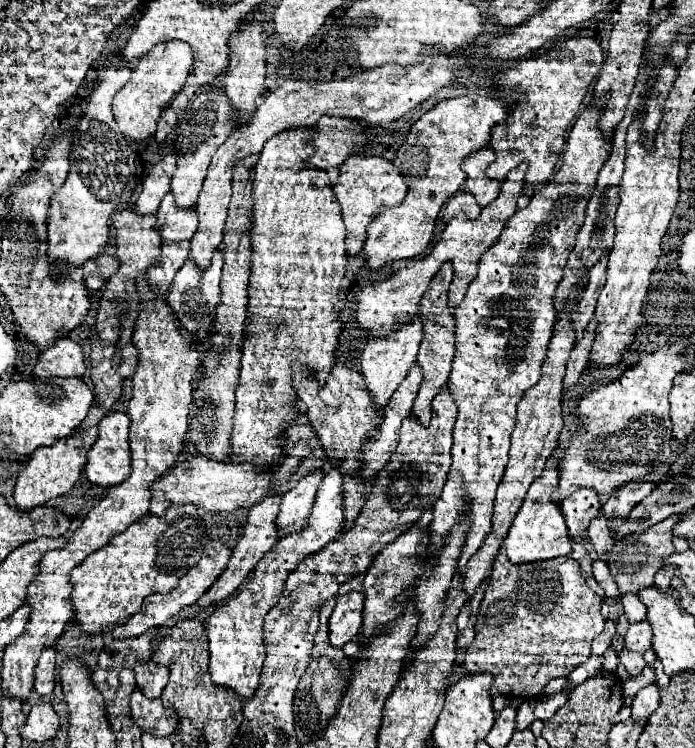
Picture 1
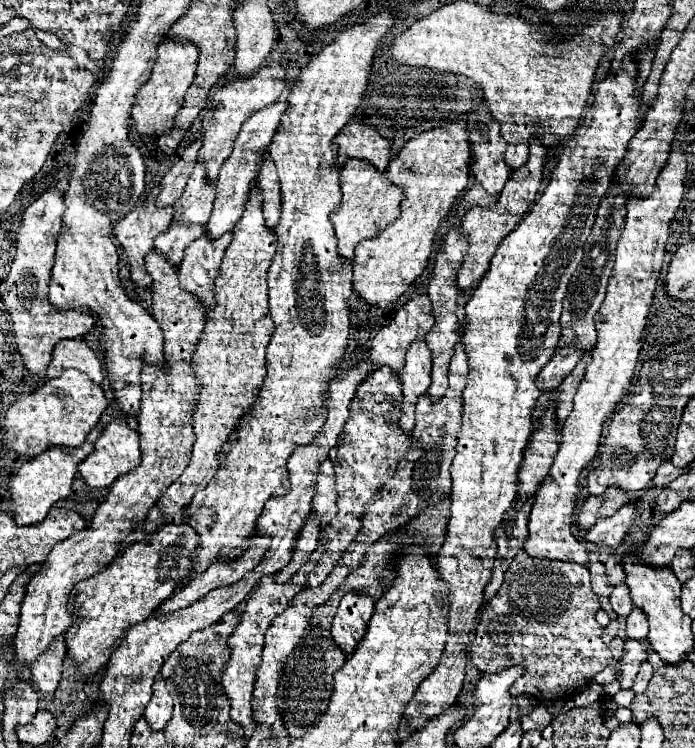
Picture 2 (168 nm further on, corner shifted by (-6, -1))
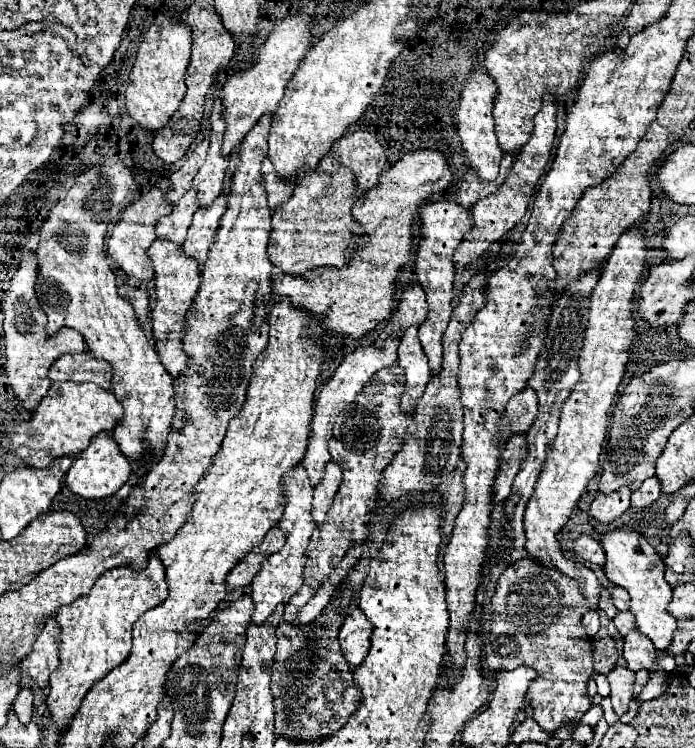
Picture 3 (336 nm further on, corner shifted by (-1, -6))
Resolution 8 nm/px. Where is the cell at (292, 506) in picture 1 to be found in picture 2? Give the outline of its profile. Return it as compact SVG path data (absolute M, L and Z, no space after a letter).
M326 459L320 463L320 471L316 475L316 493L312 497L312 517L320 521L320 527L324 527L338 511L336 507L338 491L334 483L334 471L332 461Z

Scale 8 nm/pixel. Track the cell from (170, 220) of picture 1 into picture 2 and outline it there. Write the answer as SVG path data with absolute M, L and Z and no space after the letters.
M194 167L182 197L174 205L174 221L204 225L212 211L212 203L216 197L214 191L214 183L206 181L204 167Z

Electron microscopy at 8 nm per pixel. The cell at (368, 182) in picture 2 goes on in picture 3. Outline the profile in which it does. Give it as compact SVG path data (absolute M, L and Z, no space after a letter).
M341 168L335 176L321 170L305 172L303 180L293 190L293 196L273 212L273 230L267 246L269 260L285 274L293 276L303 276L309 270L323 266L343 268L349 244L361 238L355 234L359 224L355 224L351 216L355 200L355 176L351 176L347 168Z

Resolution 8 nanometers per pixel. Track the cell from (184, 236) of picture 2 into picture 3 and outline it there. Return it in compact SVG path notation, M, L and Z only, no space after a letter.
M191 188L175 206L173 206L173 212L163 216L159 222L157 222L157 238L165 238L165 240L171 240L175 244L183 244L185 236L187 236L187 228L191 224L191 216L193 212L199 208L199 202L197 202L197 194L195 194L195 188Z

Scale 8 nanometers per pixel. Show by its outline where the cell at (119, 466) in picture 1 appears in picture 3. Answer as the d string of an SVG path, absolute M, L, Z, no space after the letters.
M101 434L95 436L89 448L73 460L73 466L65 476L65 484L73 494L85 500L103 500L113 496L129 480L129 476L131 476L131 460L121 454L117 442L109 434Z

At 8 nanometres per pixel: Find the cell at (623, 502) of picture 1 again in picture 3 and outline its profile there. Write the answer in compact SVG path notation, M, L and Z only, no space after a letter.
M581 536L575 544L575 556L577 560L583 560L583 562L589 562L589 564L597 564L597 566L603 566L603 548L599 546L599 542L591 536Z

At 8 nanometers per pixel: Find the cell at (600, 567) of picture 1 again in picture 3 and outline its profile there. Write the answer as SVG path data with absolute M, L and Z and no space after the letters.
M619 612L613 622L615 622L615 626L617 626L617 630L619 630L619 634L621 634L623 638L625 638L629 632L637 630L637 626L635 626L635 616L631 616L631 612Z

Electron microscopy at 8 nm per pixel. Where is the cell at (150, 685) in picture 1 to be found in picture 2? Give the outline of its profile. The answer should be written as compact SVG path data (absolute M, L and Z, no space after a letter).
M158 675L156 681L154 681L152 699L150 699L150 703L146 705L146 711L144 711L144 717L148 719L150 727L156 731L156 729L164 729L164 725L168 723L172 711L172 697L170 696L168 689L166 689L164 679Z

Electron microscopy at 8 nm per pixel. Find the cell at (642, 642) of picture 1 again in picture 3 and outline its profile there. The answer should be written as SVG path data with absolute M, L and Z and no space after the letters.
M613 668L609 672L609 684L611 684L611 702L613 702L613 710L617 714L617 718L621 718L627 710L629 710L629 702L635 698L633 694L633 682L635 682L635 674L625 668Z

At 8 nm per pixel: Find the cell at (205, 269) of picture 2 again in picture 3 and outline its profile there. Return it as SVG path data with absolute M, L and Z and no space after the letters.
M219 196L209 206L199 208L193 216L187 238L183 242L183 250L187 252L187 256L197 260L199 266L205 264L207 252L209 252L211 244L215 242L215 232L219 228L219 220L221 220L225 208L227 208L227 196Z

